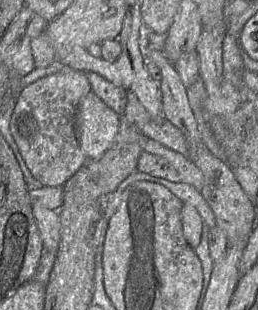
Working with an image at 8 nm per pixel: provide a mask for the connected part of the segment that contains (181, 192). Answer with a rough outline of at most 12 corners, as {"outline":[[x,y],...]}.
{"outline":[[136,170],[120,184],[124,190],[135,181],[165,187],[197,210],[208,229],[216,225],[213,211],[201,191]]}

